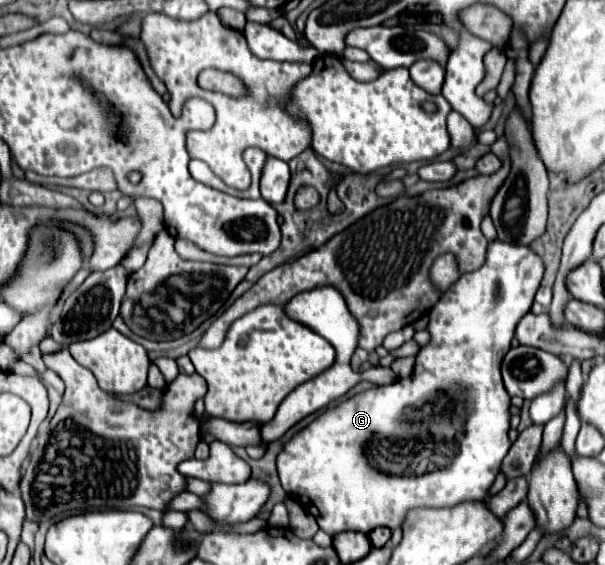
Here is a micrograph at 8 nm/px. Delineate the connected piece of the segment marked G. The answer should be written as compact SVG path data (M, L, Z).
M499 239L489 241L485 263L477 271L461 275L461 279L429 311L429 327L427 329L431 333L431 341L425 347L421 347L421 351L417 353L415 369L413 369L411 377L396 379L391 385L373 387L369 391L363 391L363 393L343 401L341 405L337 405L333 409L327 409L311 425L307 425L299 433L295 433L289 443L285 443L283 451L277 455L277 469L279 469L281 485L287 491L287 495L293 495L317 519L319 527L325 529L325 533L329 533L329 535L337 535L337 533L343 533L343 531L369 533L375 527L395 529L395 527L403 525L403 521L405 521L405 517L411 509L451 507L451 505L457 505L457 503L463 503L463 501L487 499L487 489L495 481L495 477L499 473L499 465L501 465L503 457L507 455L507 451L511 447L511 441L507 437L509 405L511 403L509 403L509 395L507 395L507 391L503 387L503 381L501 381L501 361L511 347L511 339L515 335L515 327L517 327L519 319L533 305L533 297L535 297L535 291L537 291L537 287L543 279L543 271L545 271L543 259L529 245L509 245L509 243L499 241Z

